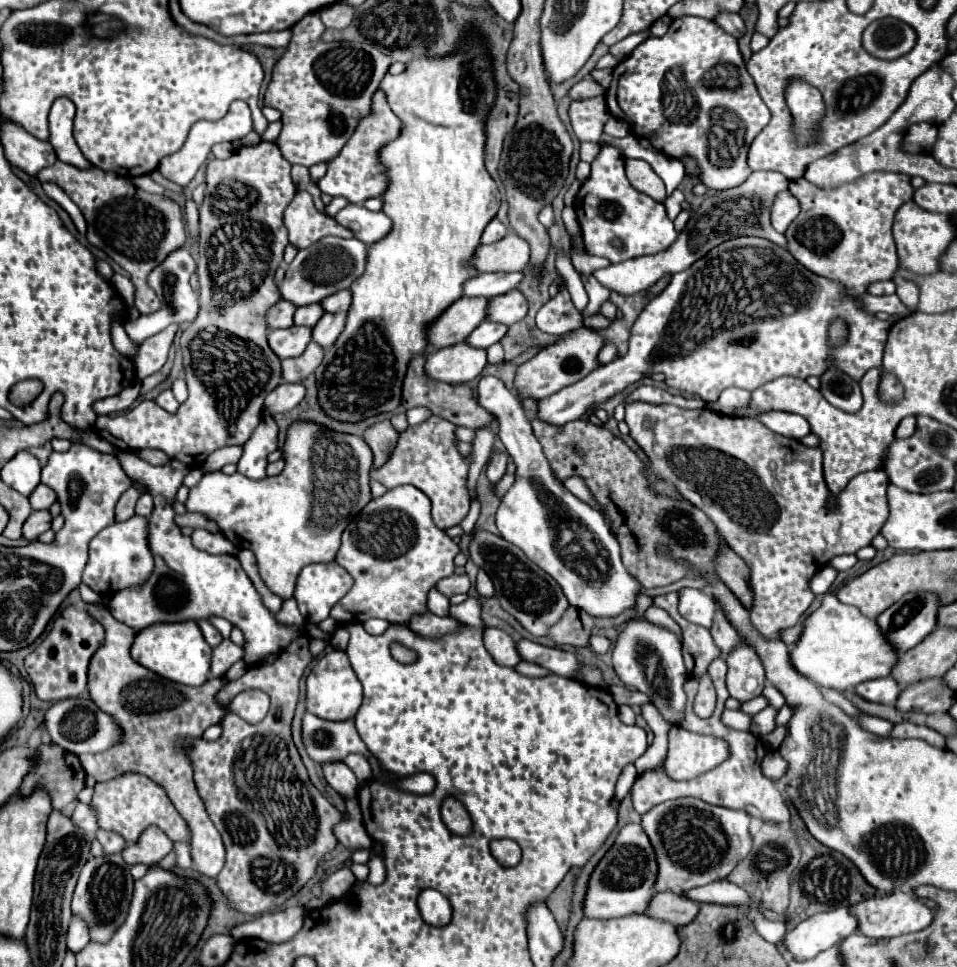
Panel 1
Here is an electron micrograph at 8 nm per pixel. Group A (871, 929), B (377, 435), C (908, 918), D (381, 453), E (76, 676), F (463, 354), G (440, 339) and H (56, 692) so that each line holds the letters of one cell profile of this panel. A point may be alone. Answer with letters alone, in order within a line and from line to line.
A C
B D
E H
F
G

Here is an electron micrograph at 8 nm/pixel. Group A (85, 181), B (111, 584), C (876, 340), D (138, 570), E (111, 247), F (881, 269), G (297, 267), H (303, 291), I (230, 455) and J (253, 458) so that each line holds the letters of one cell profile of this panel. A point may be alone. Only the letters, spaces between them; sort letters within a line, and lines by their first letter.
A E
B D
C
F
G H
I
J

